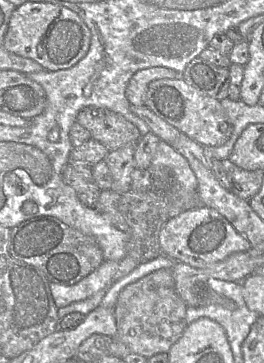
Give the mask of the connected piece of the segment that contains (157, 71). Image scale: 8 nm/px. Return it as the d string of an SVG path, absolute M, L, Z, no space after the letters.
M150 67L136 72L128 82L125 95L132 106L145 106L148 85L159 79L182 78L175 70L166 67Z

